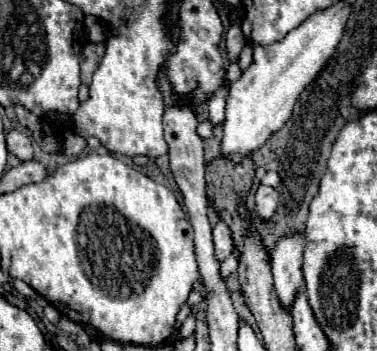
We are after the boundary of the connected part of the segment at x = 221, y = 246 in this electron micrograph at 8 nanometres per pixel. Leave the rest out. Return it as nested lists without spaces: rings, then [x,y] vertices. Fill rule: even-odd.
[[[218,220],[218,224],[214,226],[212,234],[214,234],[216,258],[220,258],[220,260],[228,258],[228,256],[232,254],[232,250],[234,250],[234,240],[232,240],[232,230],[230,230],[230,226],[228,226],[226,222]]]

